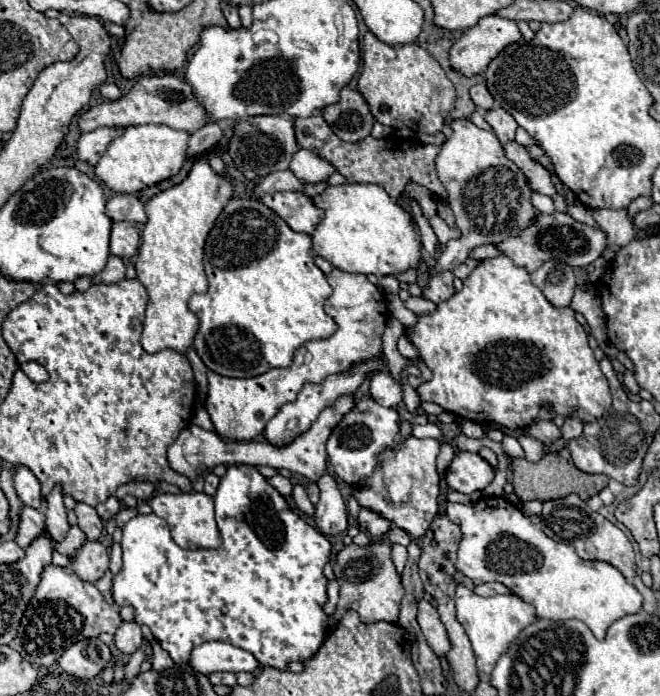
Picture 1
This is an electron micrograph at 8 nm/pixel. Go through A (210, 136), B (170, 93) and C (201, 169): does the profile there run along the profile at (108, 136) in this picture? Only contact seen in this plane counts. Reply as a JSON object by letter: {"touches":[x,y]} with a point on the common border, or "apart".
{"A":"apart","B":{"touches":[103,126]},"C":"apart"}

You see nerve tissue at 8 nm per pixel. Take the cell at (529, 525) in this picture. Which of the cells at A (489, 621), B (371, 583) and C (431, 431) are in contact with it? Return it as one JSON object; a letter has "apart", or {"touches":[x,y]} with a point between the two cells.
{"A":{"touches":[526,601]},"B":"apart","C":"apart"}

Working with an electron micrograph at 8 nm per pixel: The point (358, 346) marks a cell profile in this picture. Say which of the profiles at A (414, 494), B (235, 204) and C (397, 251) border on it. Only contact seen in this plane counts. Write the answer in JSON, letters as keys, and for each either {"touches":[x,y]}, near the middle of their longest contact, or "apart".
{"A":"apart","B":{"touches":[296,350]},"C":{"touches":[350,272]}}

